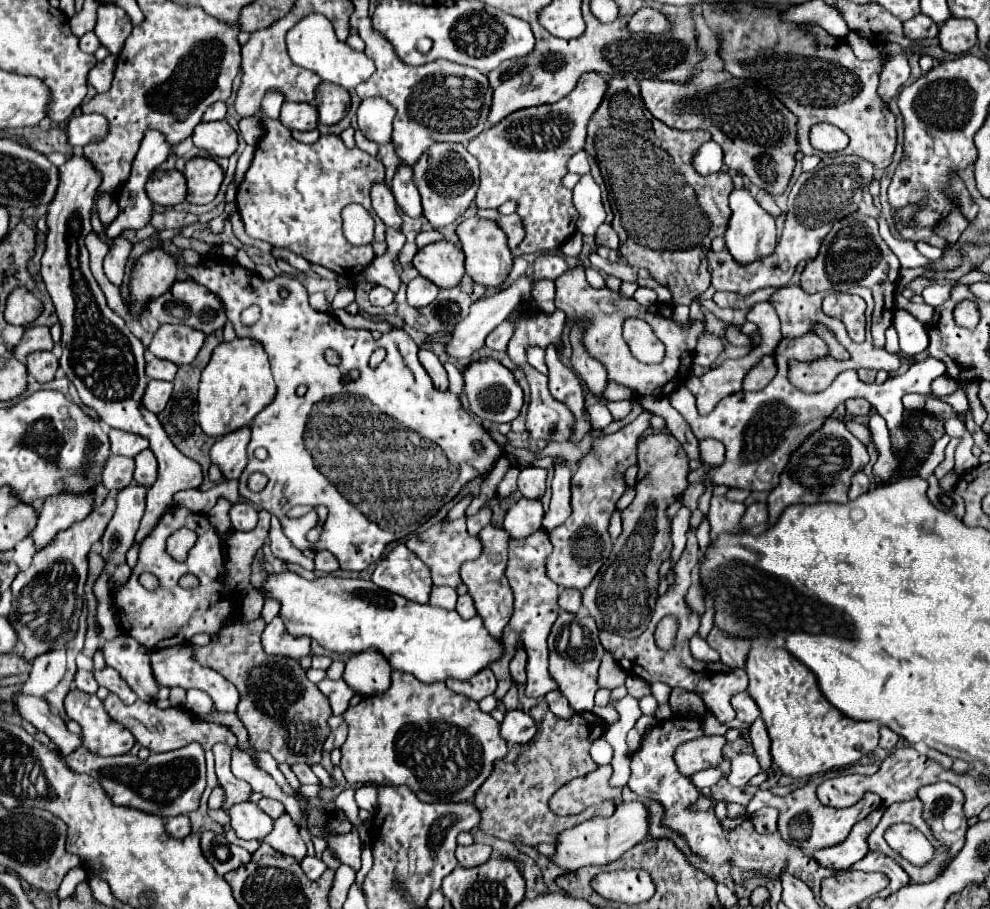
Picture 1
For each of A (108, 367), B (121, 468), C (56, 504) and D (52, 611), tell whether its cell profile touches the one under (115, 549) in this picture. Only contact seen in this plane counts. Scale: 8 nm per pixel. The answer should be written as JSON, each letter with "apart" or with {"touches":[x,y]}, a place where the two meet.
{"A":{"touches":[141,517]},"B":{"touches":[125,487]},"C":"apart","D":{"touches":[111,517]}}

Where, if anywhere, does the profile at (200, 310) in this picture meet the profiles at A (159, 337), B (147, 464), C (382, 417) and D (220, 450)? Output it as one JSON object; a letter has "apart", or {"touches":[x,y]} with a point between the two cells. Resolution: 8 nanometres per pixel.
{"A":{"touches":[186,325]},"B":"apart","C":{"touches":[213,294]},"D":"apart"}

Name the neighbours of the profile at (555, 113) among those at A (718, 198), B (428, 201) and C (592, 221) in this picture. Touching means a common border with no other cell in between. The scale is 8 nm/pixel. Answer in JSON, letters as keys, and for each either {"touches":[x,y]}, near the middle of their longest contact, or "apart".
{"A":{"touches":[595,112]},"B":{"touches":[478,167]},"C":{"touches":[576,209]}}

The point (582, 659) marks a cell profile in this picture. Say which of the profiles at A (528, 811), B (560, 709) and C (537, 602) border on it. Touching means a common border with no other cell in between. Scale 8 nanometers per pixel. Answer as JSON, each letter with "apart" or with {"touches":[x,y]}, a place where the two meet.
{"A":{"touches":[583,711]},"B":{"touches":[567,700]},"C":{"touches":[548,652]}}

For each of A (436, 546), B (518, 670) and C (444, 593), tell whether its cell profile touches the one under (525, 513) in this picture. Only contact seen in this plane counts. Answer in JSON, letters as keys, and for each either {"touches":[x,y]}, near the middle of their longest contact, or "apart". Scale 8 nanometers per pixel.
{"A":"apart","B":"apart","C":"apart"}

